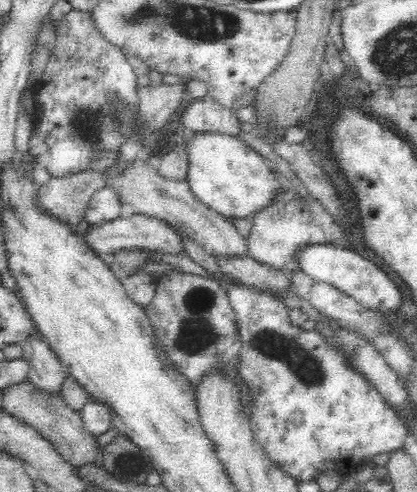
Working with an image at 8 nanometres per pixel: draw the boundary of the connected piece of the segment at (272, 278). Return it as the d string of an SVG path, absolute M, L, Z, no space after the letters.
M213 254L216 268L227 276L244 285L257 289L288 289L289 280L286 273L276 272L267 266L260 265L248 254Z

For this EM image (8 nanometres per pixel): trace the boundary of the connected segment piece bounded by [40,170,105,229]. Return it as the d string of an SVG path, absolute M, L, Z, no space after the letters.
M88 170L70 173L64 176L52 176L44 182L42 187L42 205L48 208L58 218L65 218L71 223L73 229L84 220L90 200L97 190L104 187L103 178Z

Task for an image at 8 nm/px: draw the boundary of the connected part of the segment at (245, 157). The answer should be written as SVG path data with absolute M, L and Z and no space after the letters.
M198 134L190 147L188 184L206 206L233 219L253 219L288 194L288 186L274 165L238 137L222 134Z

